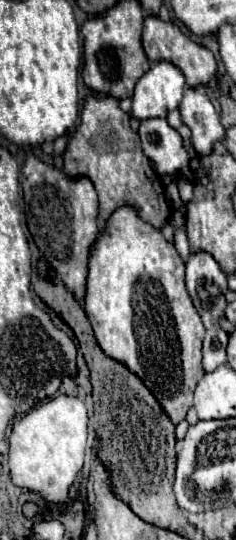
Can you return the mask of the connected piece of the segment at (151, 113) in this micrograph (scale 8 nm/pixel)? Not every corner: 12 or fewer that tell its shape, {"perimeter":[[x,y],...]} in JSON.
{"perimeter":[[155,63],[135,85],[131,115],[167,117],[179,107],[185,77]]}

